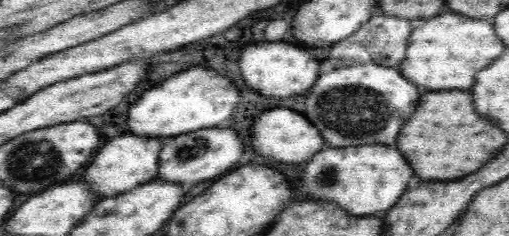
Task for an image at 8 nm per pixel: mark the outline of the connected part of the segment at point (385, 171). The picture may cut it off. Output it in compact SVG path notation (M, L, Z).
M325 145L307 161L299 188L313 200L337 202L349 215L360 217L378 216L391 210L403 196L405 184L411 178L411 168L401 158L399 150L389 146L355 146L339 148Z

